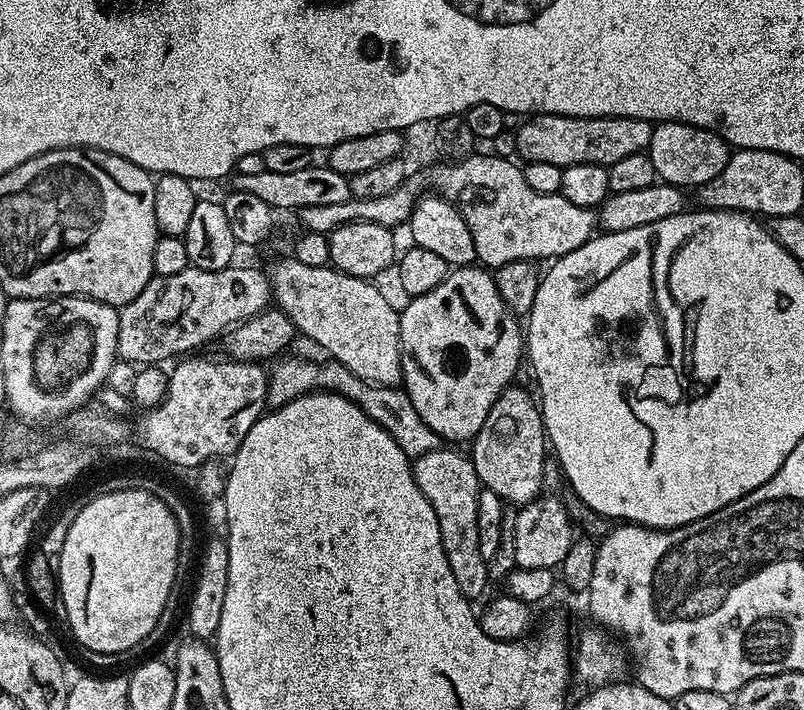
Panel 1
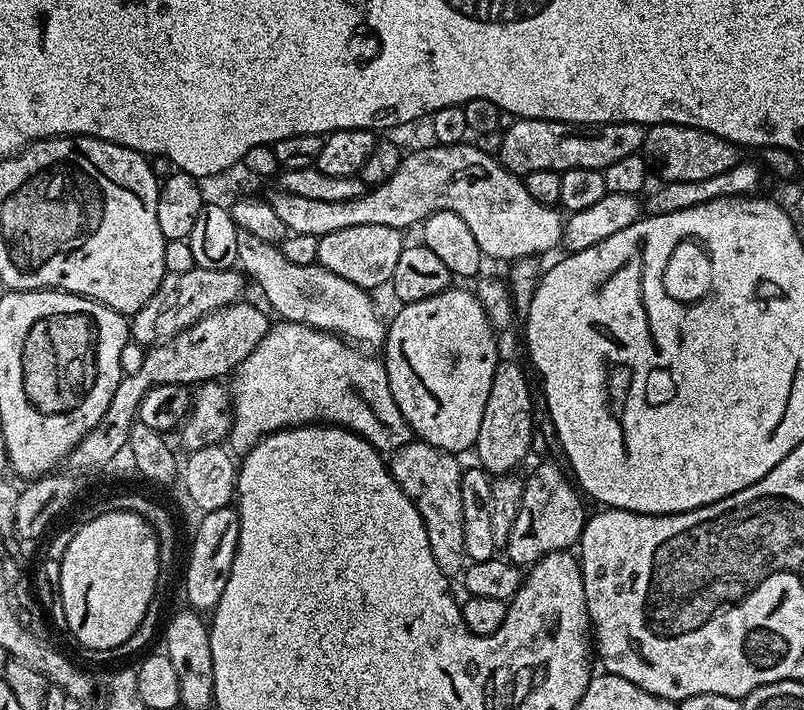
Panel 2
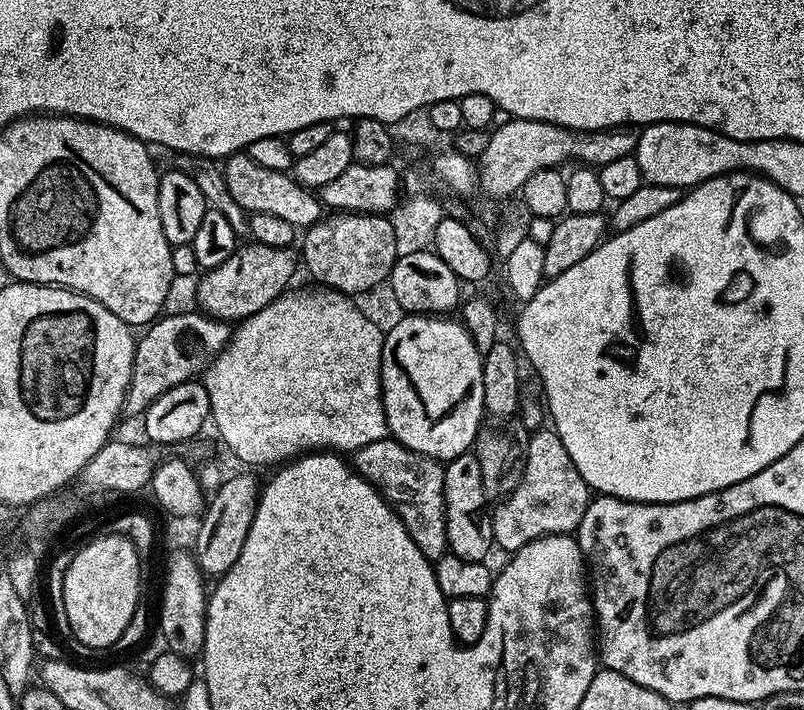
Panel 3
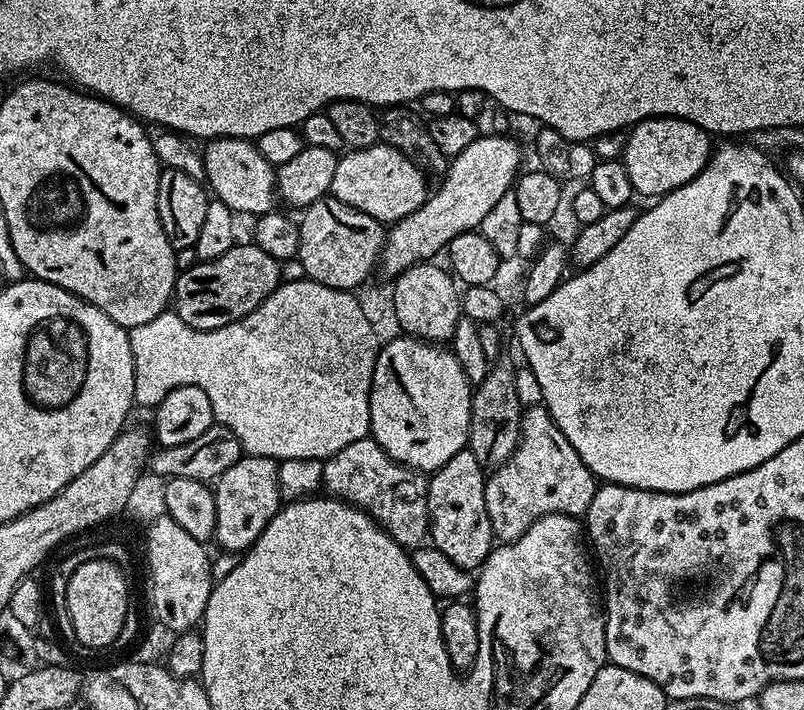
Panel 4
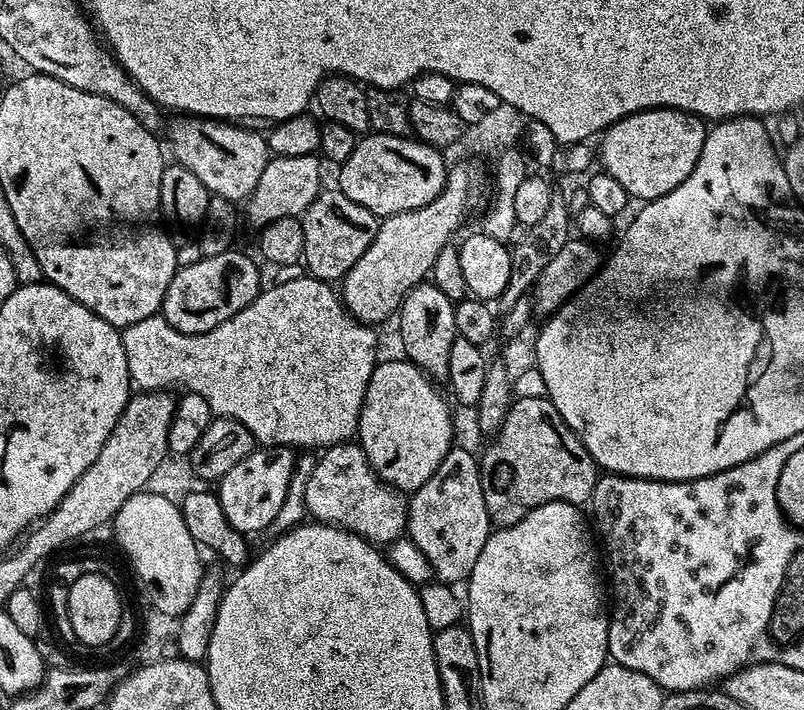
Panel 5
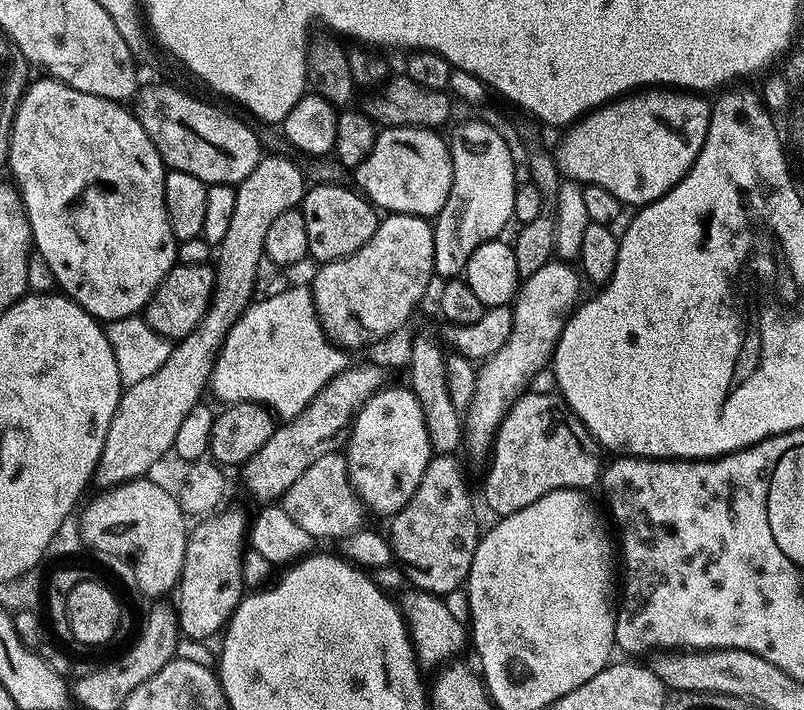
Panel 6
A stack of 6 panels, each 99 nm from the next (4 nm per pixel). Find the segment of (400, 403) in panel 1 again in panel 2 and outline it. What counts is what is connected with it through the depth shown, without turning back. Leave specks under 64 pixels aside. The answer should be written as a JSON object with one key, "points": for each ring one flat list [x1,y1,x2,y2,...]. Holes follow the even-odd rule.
{"points":[[289,320,273,323,266,338,262,338,262,342,254,346,250,358,237,366,230,380,233,415,231,451,236,454,246,453,271,432,317,422,348,428,374,445,381,454,397,452,402,446,412,443,412,427,408,425,406,418,402,418,402,410,398,410,398,402,394,402,394,394,390,394,390,382,386,378,383,359,376,357,375,360,372,356,375,355,332,332,319,332,316,328]]}

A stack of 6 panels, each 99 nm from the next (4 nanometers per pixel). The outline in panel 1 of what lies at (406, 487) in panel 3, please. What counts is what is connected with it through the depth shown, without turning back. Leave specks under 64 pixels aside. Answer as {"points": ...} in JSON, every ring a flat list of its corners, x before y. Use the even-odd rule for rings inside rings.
{"points":[[441,446,430,454,415,457,412,473,418,482,418,490,426,494,426,502,430,502,430,506,434,506,434,514,438,514,442,546,458,582,458,590,476,602,490,588,488,561,482,558,482,550,478,550,478,494,482,485,471,459,467,455,459,456,448,448,451,447]]}

